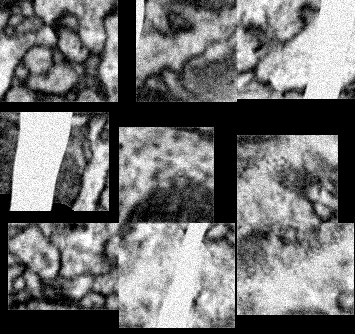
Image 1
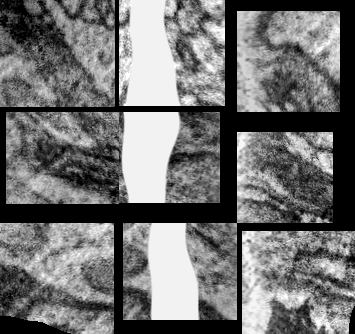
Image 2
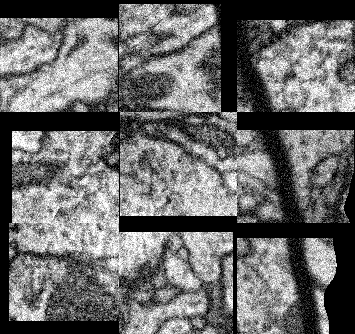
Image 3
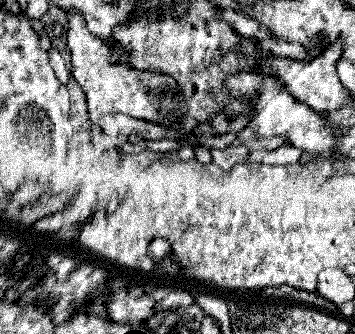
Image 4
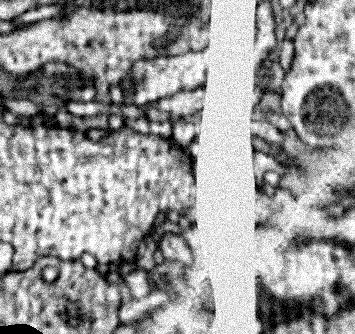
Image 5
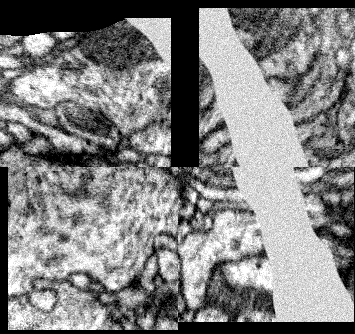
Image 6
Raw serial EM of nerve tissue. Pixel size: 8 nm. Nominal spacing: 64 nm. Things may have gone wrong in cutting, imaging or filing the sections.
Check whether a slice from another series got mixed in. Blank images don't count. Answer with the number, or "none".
2

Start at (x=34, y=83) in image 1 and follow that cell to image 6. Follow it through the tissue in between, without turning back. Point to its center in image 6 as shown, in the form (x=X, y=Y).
(x=213, y=317)

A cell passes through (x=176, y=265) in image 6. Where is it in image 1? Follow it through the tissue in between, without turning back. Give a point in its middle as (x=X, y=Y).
(x=68, y=43)

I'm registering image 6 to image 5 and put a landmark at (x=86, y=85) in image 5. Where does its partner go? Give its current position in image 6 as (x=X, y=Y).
(x=113, y=134)

